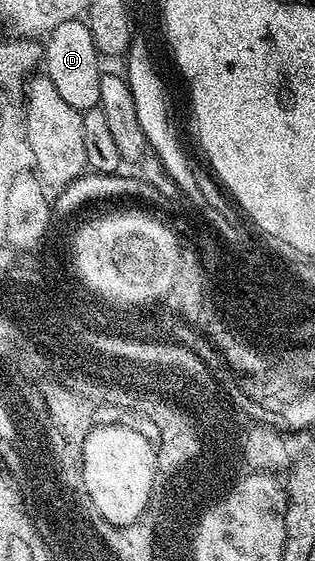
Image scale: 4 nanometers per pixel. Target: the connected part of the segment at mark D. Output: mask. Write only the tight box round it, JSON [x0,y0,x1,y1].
[44,17,104,112]

